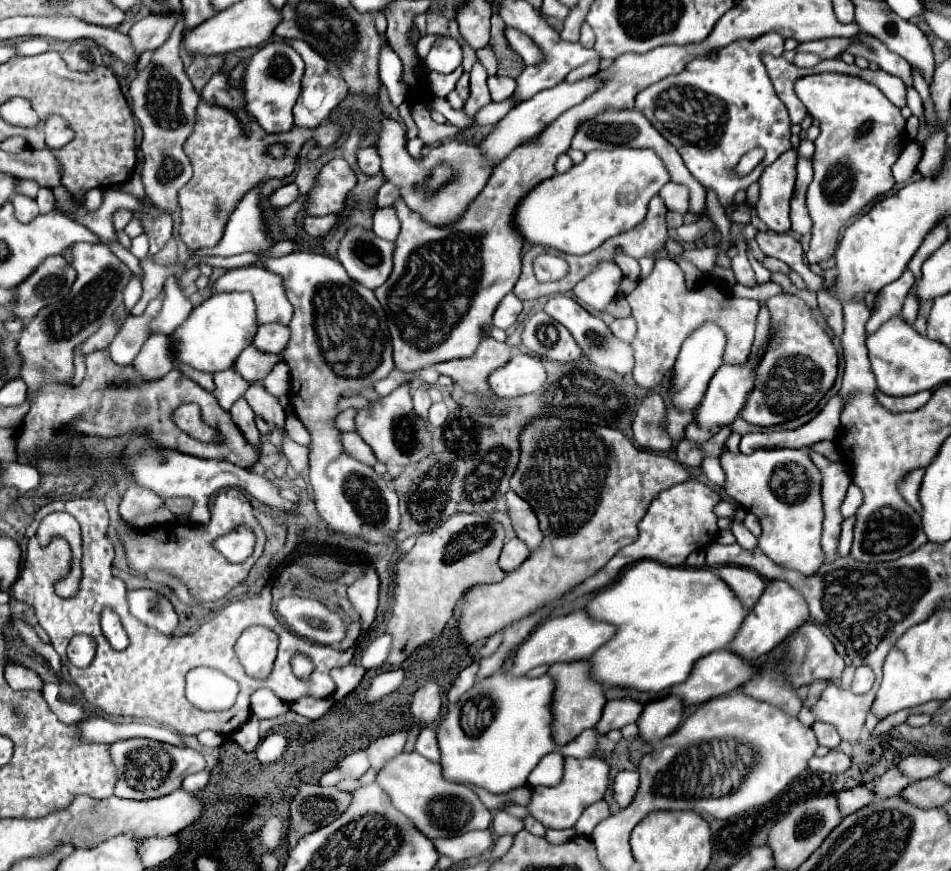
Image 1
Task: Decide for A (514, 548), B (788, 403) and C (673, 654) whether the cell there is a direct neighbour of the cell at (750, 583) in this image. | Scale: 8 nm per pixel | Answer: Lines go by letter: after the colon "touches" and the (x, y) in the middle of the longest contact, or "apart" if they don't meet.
A: apart
B: apart
C: touches (731, 590)

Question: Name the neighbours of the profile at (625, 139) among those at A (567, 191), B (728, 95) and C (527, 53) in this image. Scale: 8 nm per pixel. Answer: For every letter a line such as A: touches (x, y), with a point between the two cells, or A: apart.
A: touches (636, 148)
B: touches (673, 146)
C: apart

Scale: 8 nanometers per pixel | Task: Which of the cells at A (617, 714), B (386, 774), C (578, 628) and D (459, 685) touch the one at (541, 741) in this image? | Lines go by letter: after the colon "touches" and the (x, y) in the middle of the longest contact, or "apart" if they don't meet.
A: apart
B: touches (444, 775)
C: touches (517, 675)
D: touches (463, 693)

